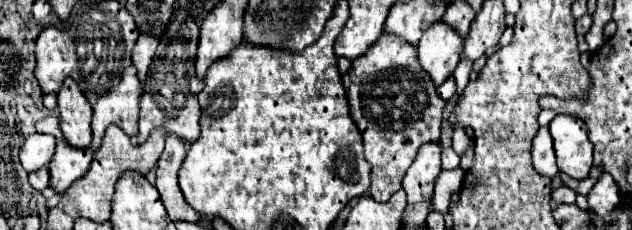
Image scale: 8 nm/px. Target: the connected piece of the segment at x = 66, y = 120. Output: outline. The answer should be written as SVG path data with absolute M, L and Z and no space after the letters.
M65 79L65 85L57 93L59 99L59 113L61 113L61 131L69 145L73 147L89 147L93 133L91 133L91 119L93 109L73 79Z

